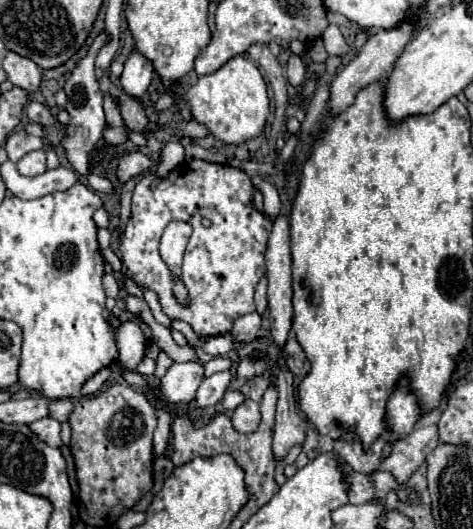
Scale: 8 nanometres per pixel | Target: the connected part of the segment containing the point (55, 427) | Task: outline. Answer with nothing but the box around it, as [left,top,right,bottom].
[29,417,61,447]

